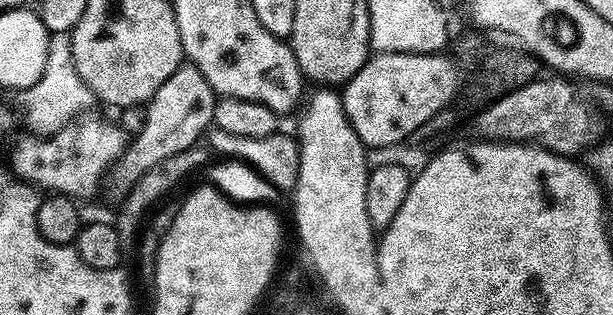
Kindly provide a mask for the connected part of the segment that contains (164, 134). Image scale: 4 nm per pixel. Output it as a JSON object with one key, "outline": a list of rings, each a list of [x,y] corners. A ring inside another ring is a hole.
{"outline":[[[190,62],[181,63],[180,68],[174,70],[174,74],[170,74],[170,78],[162,82],[162,86],[158,86],[146,105],[146,126],[142,126],[142,130],[131,137],[128,147],[110,169],[112,192],[116,198],[123,198],[136,185],[138,178],[158,166],[162,158],[170,158],[170,154],[197,147],[205,133],[213,127],[217,99],[215,90],[210,82],[206,82],[202,70],[198,70]]]}

